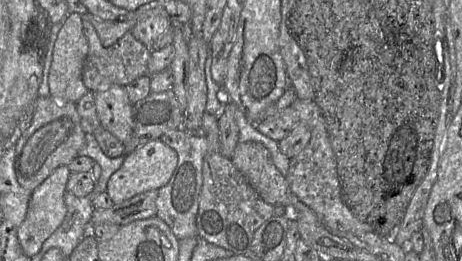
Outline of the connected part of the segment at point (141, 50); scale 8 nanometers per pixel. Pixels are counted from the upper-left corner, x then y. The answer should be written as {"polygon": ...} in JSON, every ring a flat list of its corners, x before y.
{"polygon":[[87,16,87,18,83,18,83,33,88,42,88,53,83,66,82,80,89,92,105,91,114,85,125,86,148,74,151,51,131,32,127,32,113,45,105,47]]}

